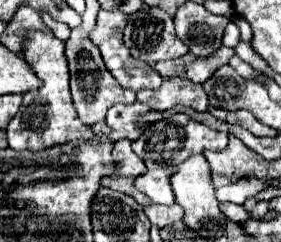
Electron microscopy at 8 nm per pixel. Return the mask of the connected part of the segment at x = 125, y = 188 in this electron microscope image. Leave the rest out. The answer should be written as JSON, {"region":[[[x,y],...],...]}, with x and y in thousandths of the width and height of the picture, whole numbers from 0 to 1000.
{"region":[[[459,579],[409,587],[409,603],[402,603],[402,653],[409,653],[409,702],[402,702],[395,727],[374,727],[359,744],[359,760],[381,769],[381,777],[395,777],[395,785],[423,785],[438,802],[459,802],[502,851],[523,851],[537,826],[473,769],[473,744],[495,719],[509,719],[523,694],[516,694],[509,661],[473,628],[466,587]]]}

